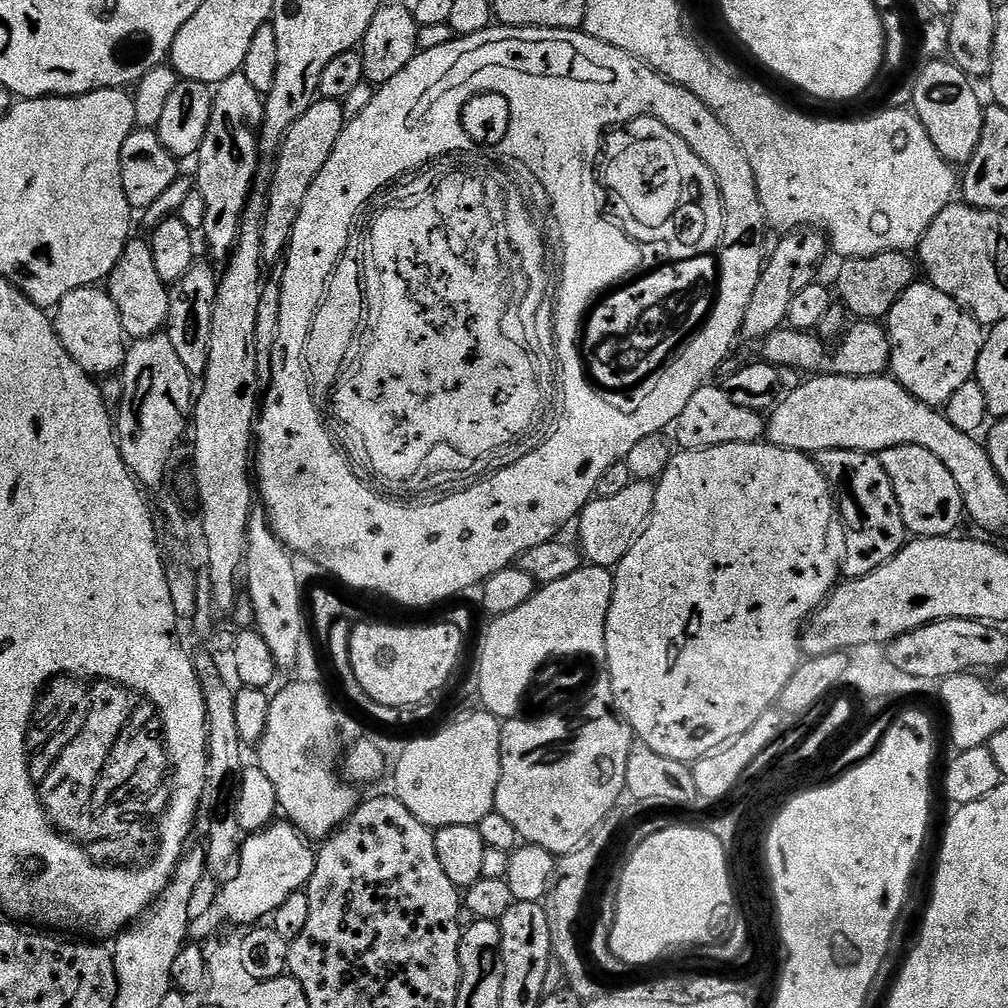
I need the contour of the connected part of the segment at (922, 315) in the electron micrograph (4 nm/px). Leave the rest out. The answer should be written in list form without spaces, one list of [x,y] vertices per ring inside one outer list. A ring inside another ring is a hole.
[[[911,284],[888,311],[886,327],[892,344],[891,375],[914,398],[939,409],[958,386],[975,377],[985,329],[954,298],[932,284]]]

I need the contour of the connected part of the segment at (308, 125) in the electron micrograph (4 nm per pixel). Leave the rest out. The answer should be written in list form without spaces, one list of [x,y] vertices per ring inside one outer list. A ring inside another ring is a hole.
[[[320,98],[317,99],[314,106],[310,106],[310,110],[306,110],[306,114],[302,114],[302,118],[298,118],[298,122],[294,124],[282,143],[280,143],[280,150],[274,157],[276,169],[272,172],[272,189],[266,192],[268,209],[264,215],[264,229],[262,230],[262,258],[265,265],[275,265],[279,261],[276,259],[279,256],[281,259],[287,253],[288,244],[292,241],[294,222],[298,222],[298,214],[302,210],[302,202],[306,202],[306,194],[310,190],[314,178],[318,178],[318,174],[322,174],[322,166],[326,166],[330,154],[334,154],[334,146],[342,134],[345,123],[346,117],[343,103],[339,100]]]

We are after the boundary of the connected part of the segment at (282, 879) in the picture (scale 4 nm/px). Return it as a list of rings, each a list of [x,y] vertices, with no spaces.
[[[280,820],[258,833],[251,833],[242,843],[235,872],[218,892],[208,908],[193,917],[187,928],[191,943],[203,943],[207,936],[230,924],[246,928],[267,919],[290,894],[305,889],[316,865],[315,851],[291,823]]]

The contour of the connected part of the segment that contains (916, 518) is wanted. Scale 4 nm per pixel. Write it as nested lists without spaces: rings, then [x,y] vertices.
[[[894,446],[879,453],[879,457],[886,474],[890,474],[905,529],[916,538],[953,535],[965,511],[962,494],[958,494],[958,482],[954,482],[950,470],[946,470],[930,450],[922,450],[922,446]]]

